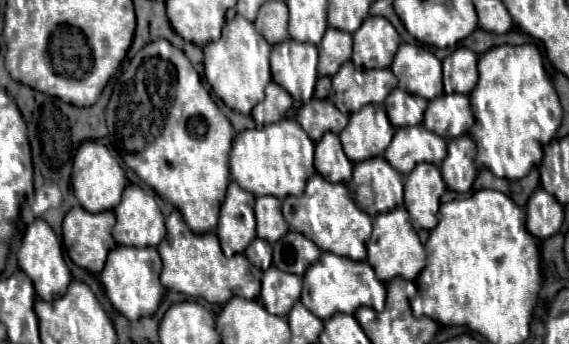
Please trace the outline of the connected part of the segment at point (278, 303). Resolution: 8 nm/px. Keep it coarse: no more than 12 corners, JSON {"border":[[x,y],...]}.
{"border":[[270,267],[262,275],[260,303],[286,315],[302,293],[302,277]]}

